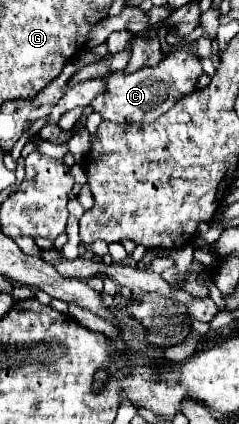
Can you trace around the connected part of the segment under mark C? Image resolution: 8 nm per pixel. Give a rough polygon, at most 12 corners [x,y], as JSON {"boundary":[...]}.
{"boundary":[[186,50],[132,74],[110,72],[92,100],[102,120],[154,122],[196,90]]}

